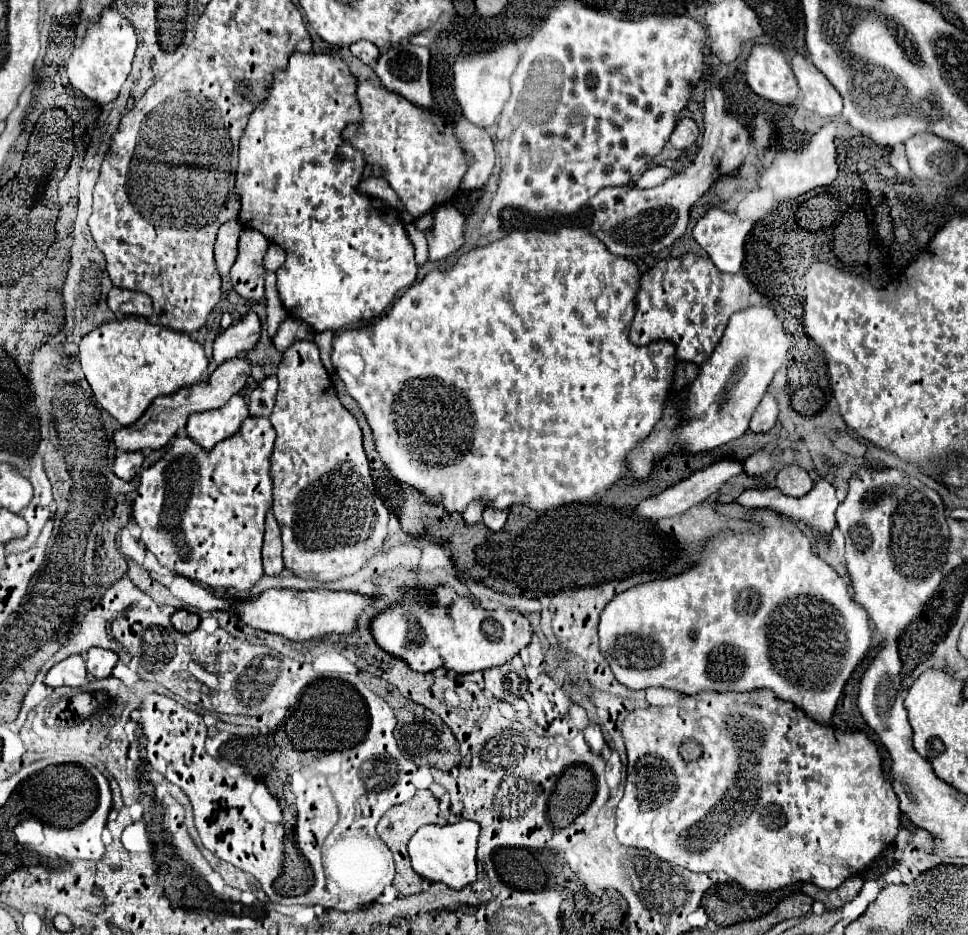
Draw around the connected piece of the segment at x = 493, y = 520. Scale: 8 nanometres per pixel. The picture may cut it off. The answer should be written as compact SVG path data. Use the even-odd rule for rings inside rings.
M485 508L485 512L483 512L483 524L485 524L489 530L499 532L499 530L505 526L507 512L509 512L509 510L493 510L493 508Z

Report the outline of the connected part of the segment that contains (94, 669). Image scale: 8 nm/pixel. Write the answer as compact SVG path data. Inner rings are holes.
M89 648L87 650L87 672L95 678L111 676L111 670L117 662L117 654L105 648Z

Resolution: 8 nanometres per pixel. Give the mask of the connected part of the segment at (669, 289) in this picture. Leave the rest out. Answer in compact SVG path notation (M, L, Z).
M685 254L681 258L661 260L641 280L641 290L637 294L637 312L631 326L631 342L643 346L653 340L671 340L677 344L677 358L681 362L703 364L713 354L715 346L719 344L731 314L745 310L751 304L749 302L751 290L753 290L753 284L743 272L737 272L737 274L719 272L709 258Z

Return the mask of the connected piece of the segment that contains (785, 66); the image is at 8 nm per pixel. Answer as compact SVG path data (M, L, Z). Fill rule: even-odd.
M755 42L747 58L747 82L755 94L777 104L793 104L799 94L795 74L785 54L771 46Z

